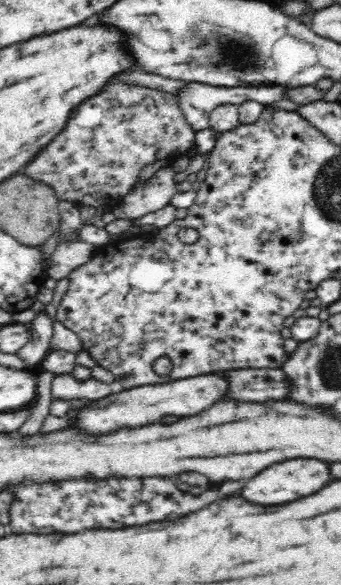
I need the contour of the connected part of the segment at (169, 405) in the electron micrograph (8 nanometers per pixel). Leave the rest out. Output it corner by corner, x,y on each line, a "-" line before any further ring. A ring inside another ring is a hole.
218,372
201,374
190,378
179,378
178,380
157,384
144,385
123,390
120,393
111,394
105,399
93,401
91,405
77,411
75,427
79,431
85,431
89,435
109,433
123,427
141,427
151,425
159,421
163,415
177,415
177,417
191,417
213,405
223,393
227,391
227,382

